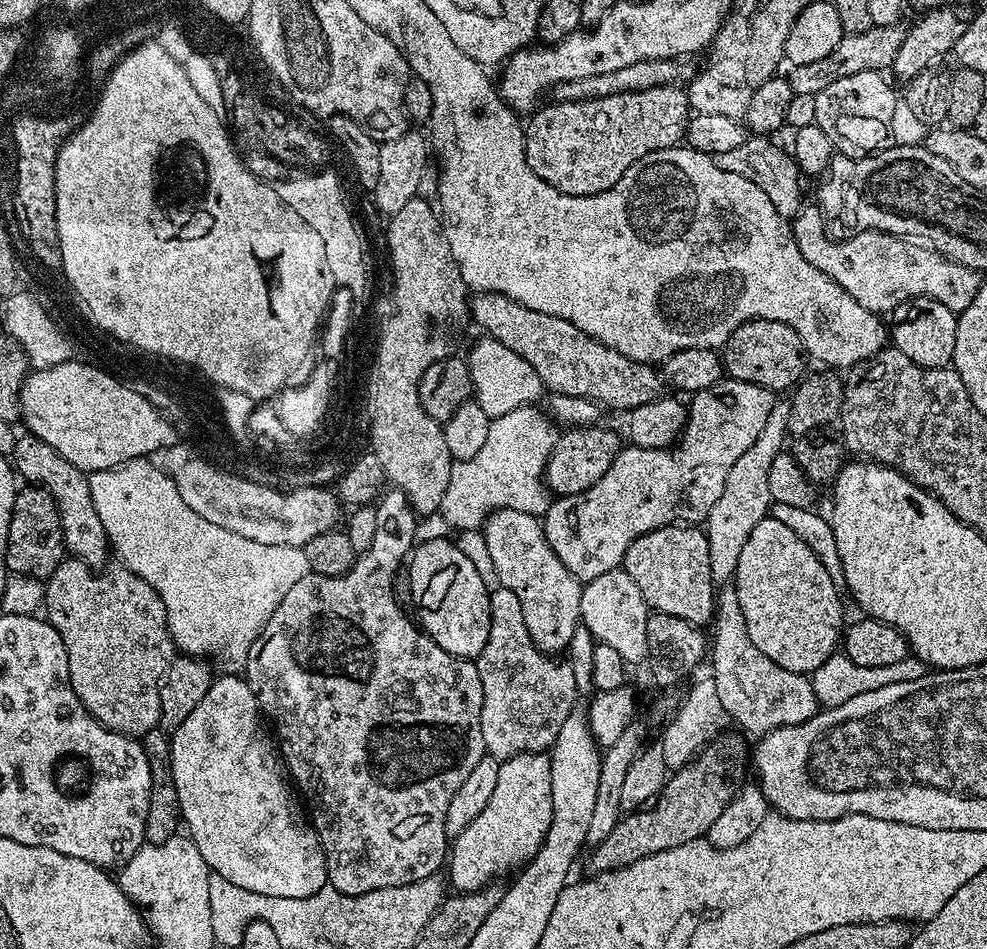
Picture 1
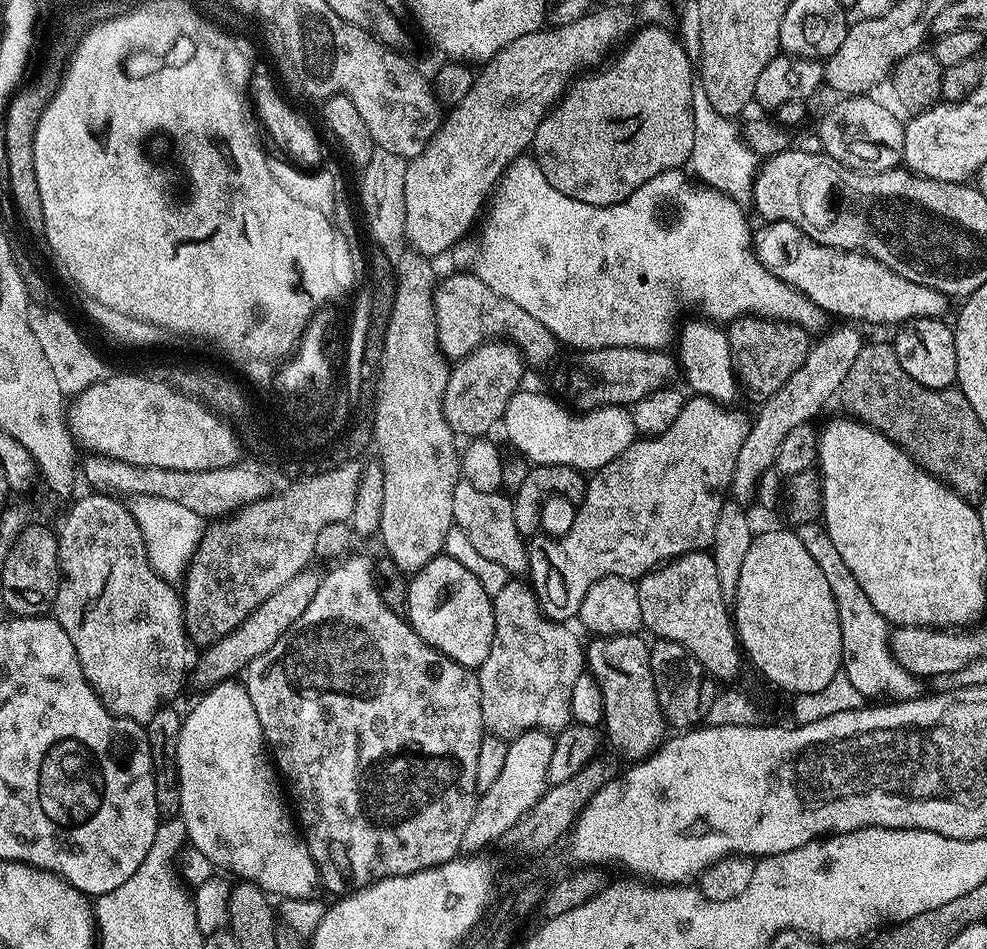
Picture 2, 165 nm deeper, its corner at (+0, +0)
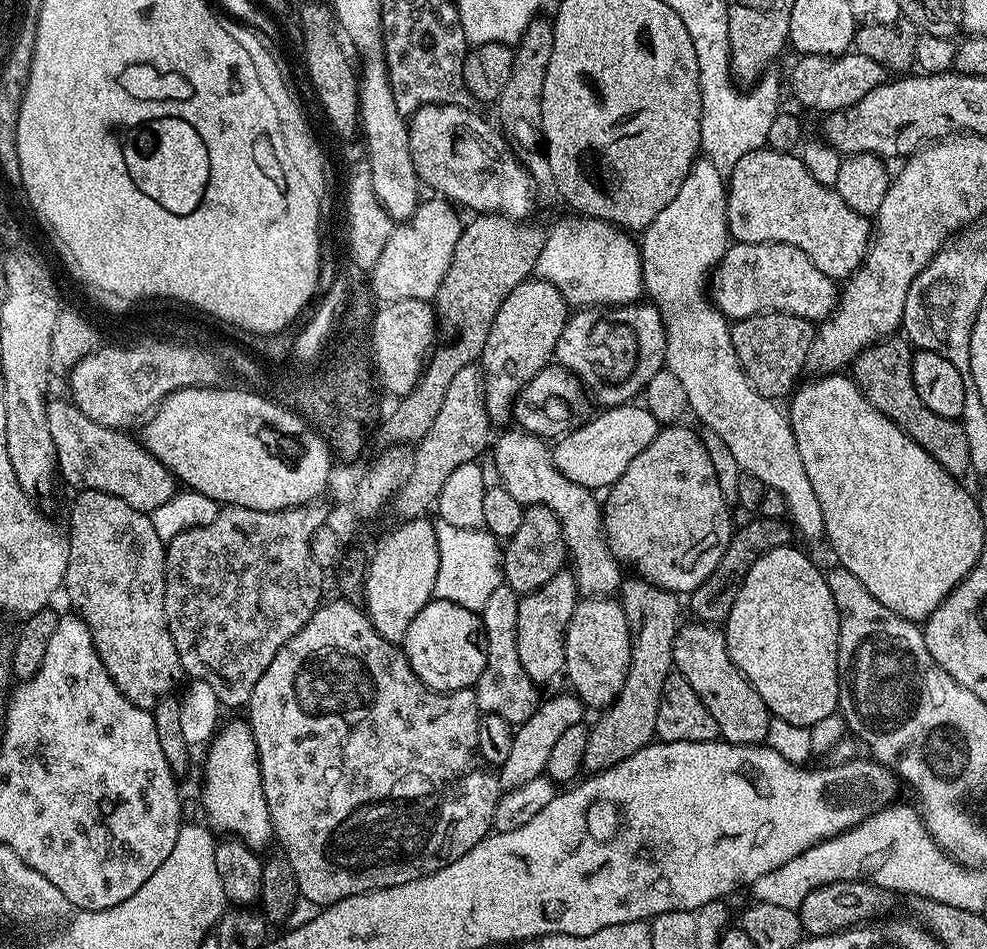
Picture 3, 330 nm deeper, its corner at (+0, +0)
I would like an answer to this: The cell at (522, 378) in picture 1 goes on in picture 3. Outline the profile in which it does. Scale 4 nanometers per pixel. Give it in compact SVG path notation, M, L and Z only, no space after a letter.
M636 402L617 404L617 408L608 408L601 416L593 415L581 428L573 427L555 441L556 449L550 456L551 463L580 487L589 490L611 488L618 478L622 478L626 466L630 466L630 462L634 462L634 458L638 458L650 442L654 442L658 431L654 414Z

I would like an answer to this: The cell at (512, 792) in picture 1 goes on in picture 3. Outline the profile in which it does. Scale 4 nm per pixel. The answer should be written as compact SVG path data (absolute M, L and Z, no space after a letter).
M574 694L567 695L552 696L549 700L547 697L537 705L536 713L525 724L519 725L513 731L514 743L510 746L510 754L506 758L506 762L502 762L498 766L498 779L501 789L511 790L522 787L531 779L536 779L539 775L545 774L550 762L550 750L554 750L558 738L562 738L562 730L566 730L566 726L581 723L585 719L586 709L580 703L580 699Z

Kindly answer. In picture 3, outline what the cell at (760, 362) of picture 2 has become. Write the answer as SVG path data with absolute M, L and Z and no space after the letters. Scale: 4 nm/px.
M762 312L735 321L731 329L736 357L754 390L773 402L780 402L784 395L787 397L797 387L800 371L805 371L810 346L816 337L813 321L788 312Z

